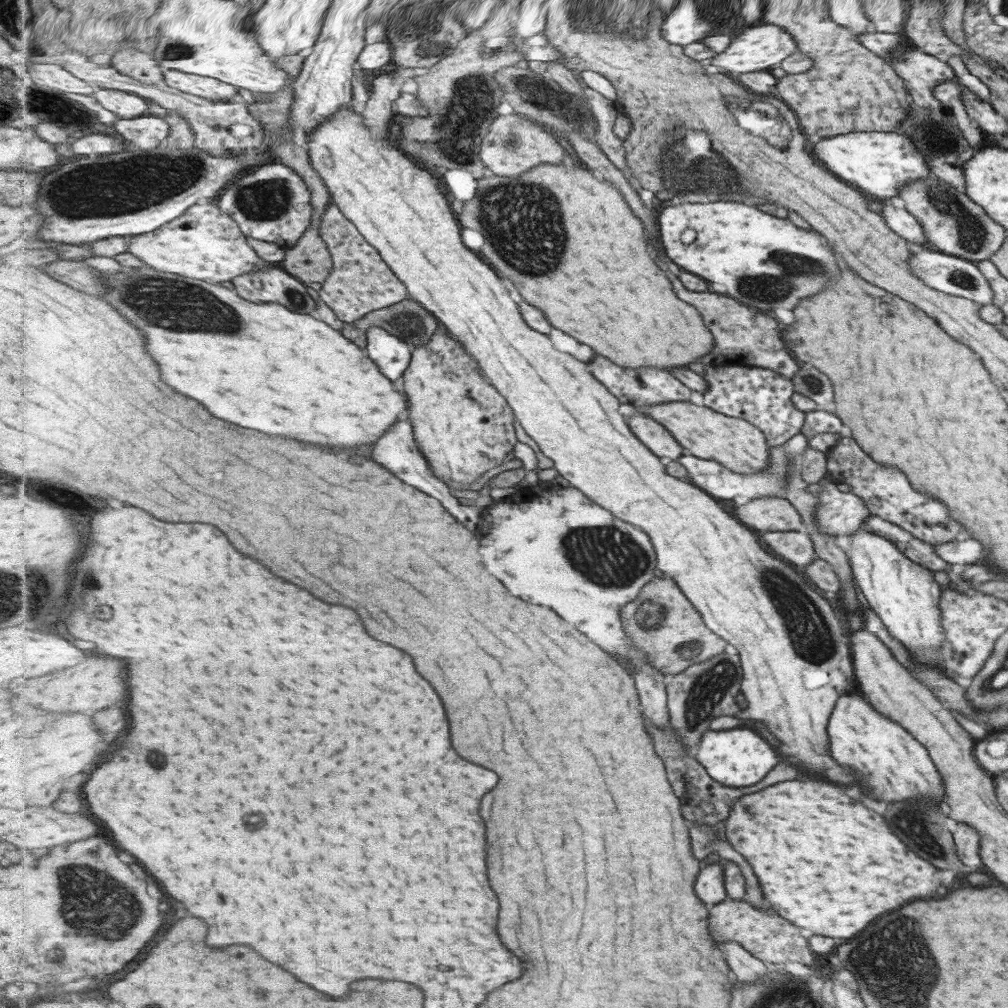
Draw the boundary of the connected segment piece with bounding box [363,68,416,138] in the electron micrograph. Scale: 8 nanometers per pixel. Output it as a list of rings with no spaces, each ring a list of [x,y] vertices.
[[[395,68],[399,72],[383,74],[375,80],[373,86],[373,96],[367,102],[365,110],[365,124],[371,128],[375,138],[385,138],[385,132],[389,128],[389,122],[393,118],[393,104],[395,100],[400,99],[403,84],[409,80],[415,79],[415,70],[413,68]]]

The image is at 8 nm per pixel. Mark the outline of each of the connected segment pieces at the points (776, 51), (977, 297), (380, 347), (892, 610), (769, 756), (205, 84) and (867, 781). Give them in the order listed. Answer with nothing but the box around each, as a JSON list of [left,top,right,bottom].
[[708,23,795,77],[907,247,993,306],[366,326,415,380],[846,527,946,674],[692,726,779,788],[164,69,239,103],[828,689,945,802]]

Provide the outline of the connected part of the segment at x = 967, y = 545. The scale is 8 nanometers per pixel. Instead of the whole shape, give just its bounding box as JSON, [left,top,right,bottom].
[932,540,984,568]

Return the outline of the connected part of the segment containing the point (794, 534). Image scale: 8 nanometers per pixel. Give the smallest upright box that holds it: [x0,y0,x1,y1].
[763,531,815,568]

